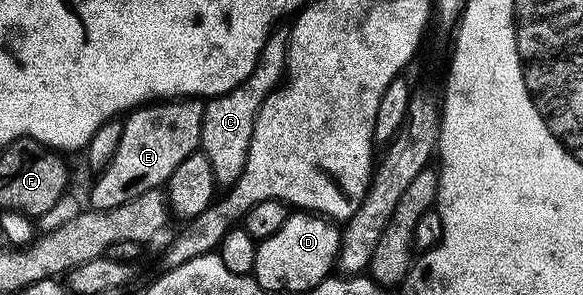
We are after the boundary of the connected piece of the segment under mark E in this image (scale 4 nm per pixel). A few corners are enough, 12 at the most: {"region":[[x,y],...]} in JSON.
{"region":[[164,100],[123,122],[92,211],[163,190],[203,141],[204,103]]}

